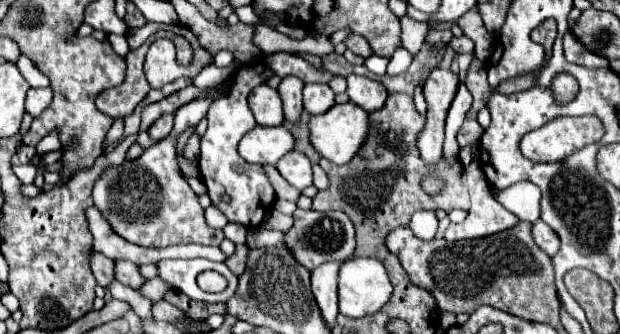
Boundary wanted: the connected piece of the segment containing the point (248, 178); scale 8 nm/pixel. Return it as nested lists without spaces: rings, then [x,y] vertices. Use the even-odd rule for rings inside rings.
[[[257,63],[253,67],[245,65],[243,69],[237,69],[229,91],[225,91],[219,99],[215,99],[211,103],[209,113],[207,113],[209,125],[207,125],[205,135],[201,137],[199,169],[201,169],[201,179],[209,189],[209,197],[213,201],[213,205],[217,205],[227,215],[229,221],[237,221],[237,223],[245,225],[247,229],[259,227],[275,201],[275,191],[273,191],[271,183],[267,181],[263,167],[247,163],[237,153],[237,145],[239,145],[241,137],[257,125],[255,117],[247,105],[247,95],[251,93],[253,87],[265,83],[271,75],[273,75],[273,71],[265,63]],[[221,193],[227,193],[231,197],[231,203],[223,203]]]

